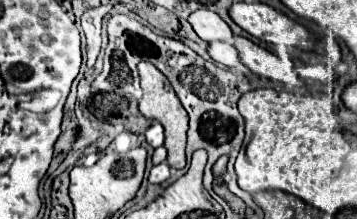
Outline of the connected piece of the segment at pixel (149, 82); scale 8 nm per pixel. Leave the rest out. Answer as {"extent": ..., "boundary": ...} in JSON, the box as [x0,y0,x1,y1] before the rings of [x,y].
{"extent":[138,62,188,168],"boundary":[[[140,62],[138,64],[138,72],[140,72],[140,84],[142,84],[142,90],[144,90],[144,96],[140,100],[140,112],[146,116],[146,118],[152,118],[152,120],[158,120],[162,126],[164,126],[164,134],[166,134],[166,150],[168,150],[168,164],[172,168],[184,168],[186,166],[186,154],[184,154],[184,148],[186,148],[186,130],[188,130],[188,114],[186,110],[180,106],[180,100],[174,92],[174,88],[170,86],[168,78],[150,62]]]}

